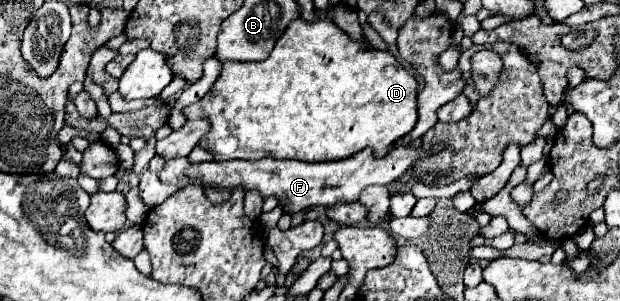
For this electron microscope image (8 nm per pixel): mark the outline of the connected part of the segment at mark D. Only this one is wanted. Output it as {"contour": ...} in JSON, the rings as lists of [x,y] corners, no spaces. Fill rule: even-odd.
{"contour":[[[297,18],[275,42],[267,60],[247,64],[227,62],[213,90],[199,102],[187,106],[185,116],[211,120],[211,132],[207,132],[199,146],[211,150],[215,160],[261,160],[271,156],[327,162],[349,158],[367,146],[373,148],[375,156],[385,156],[399,138],[415,128],[417,92],[417,78],[409,74],[391,52],[355,42],[329,18],[313,22]],[[231,138],[235,138],[235,146],[227,150],[227,140]]]}

